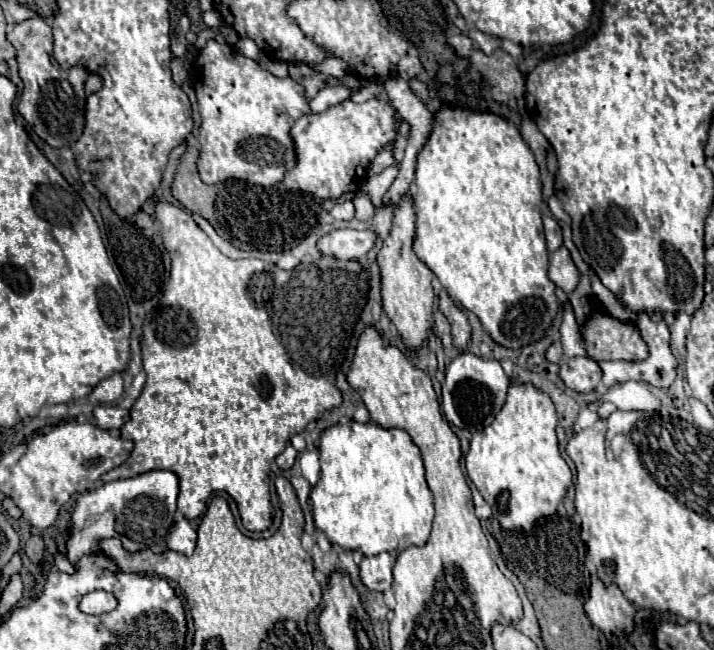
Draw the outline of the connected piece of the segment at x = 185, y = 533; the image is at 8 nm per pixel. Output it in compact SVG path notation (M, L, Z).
M180 518L172 526L166 542L168 542L170 550L180 552L184 556L190 556L194 552L194 546L196 546L196 530L190 526L190 522L186 518Z

